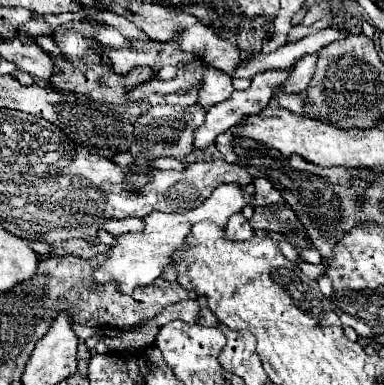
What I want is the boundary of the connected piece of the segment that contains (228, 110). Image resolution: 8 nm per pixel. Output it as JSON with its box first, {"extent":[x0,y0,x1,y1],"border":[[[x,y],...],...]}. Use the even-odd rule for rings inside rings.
{"extent":[194,63,294,149],"border":[[[294,63],[290,67],[286,67],[286,69],[270,69],[270,71],[258,73],[258,75],[254,75],[254,79],[252,79],[252,83],[250,83],[250,87],[246,91],[234,91],[226,101],[208,107],[206,121],[202,123],[202,127],[198,127],[198,131],[194,131],[194,149],[206,149],[208,145],[214,145],[214,139],[220,133],[228,131],[230,127],[238,125],[242,119],[246,119],[250,115],[258,115],[260,109],[270,103],[270,99],[274,95],[274,89],[282,87],[286,83],[286,79],[292,73],[292,69],[294,69]]]}

